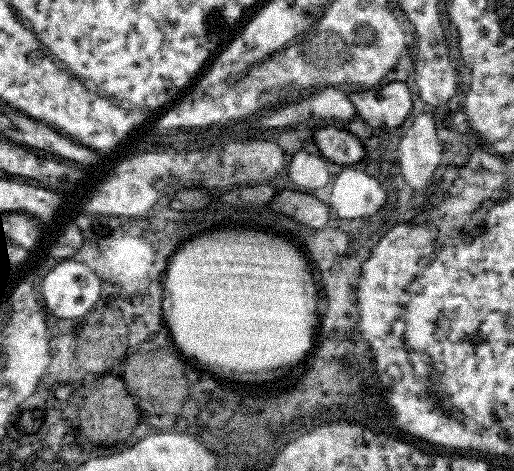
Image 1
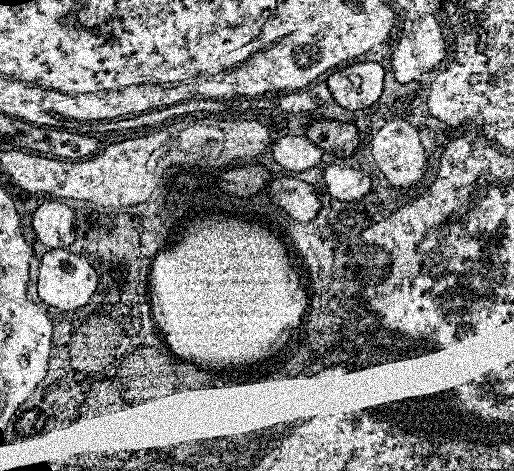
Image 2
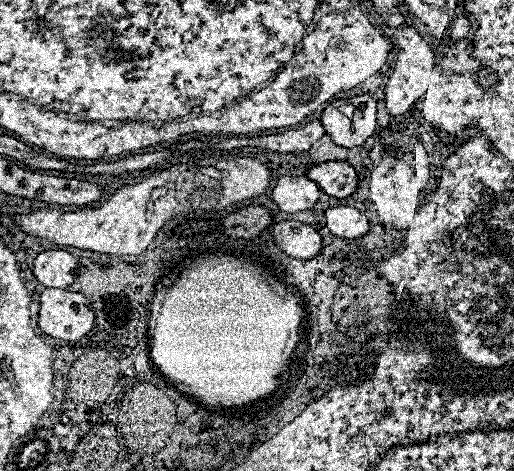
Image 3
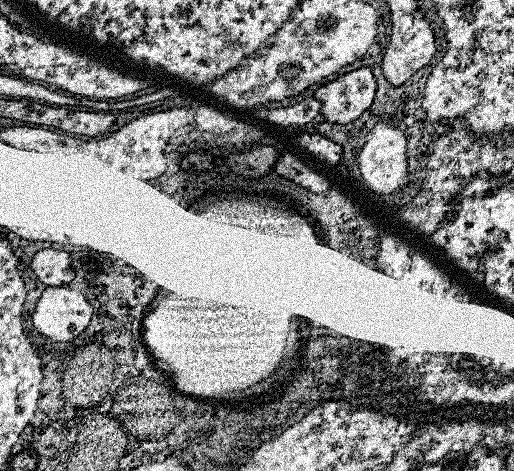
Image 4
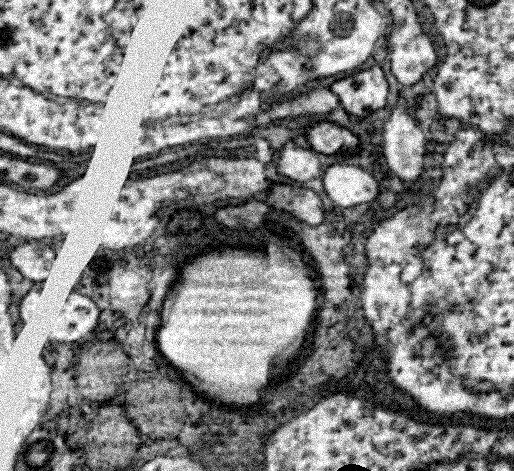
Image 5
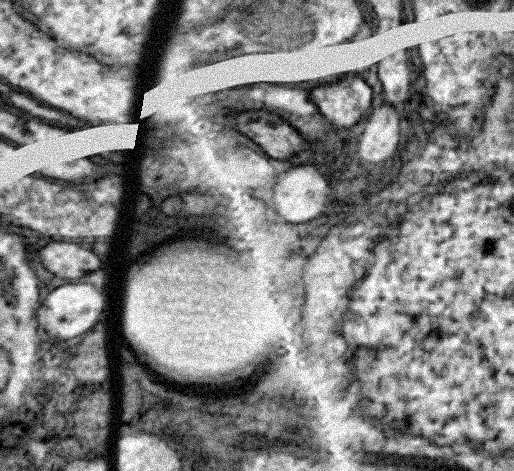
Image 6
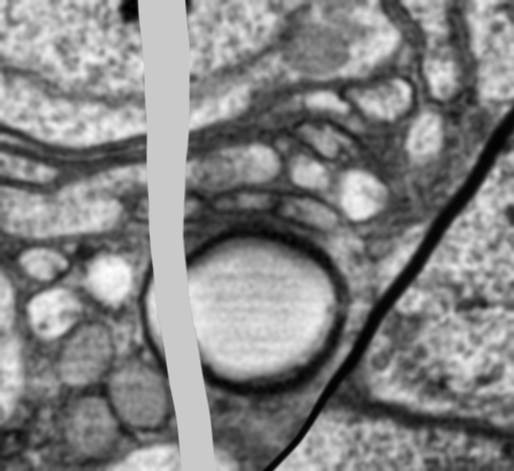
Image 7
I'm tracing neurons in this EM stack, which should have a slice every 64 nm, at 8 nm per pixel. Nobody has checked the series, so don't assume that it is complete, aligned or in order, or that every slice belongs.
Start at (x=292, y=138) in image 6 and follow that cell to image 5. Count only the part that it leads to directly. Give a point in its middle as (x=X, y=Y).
(x=328, y=139)

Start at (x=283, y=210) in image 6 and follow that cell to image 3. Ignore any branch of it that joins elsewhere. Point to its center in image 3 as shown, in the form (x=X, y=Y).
(x=347, y=223)

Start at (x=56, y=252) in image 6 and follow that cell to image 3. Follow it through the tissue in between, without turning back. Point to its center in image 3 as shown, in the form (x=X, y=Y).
(x=53, y=269)

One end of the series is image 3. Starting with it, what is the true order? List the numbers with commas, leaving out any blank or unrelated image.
3, 2, 4, 5, 1, 7, 6

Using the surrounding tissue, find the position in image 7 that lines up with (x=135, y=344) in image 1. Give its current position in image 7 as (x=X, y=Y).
(x=120, y=362)

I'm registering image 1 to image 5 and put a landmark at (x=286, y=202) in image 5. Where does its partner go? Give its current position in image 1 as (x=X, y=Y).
(x=296, y=211)

